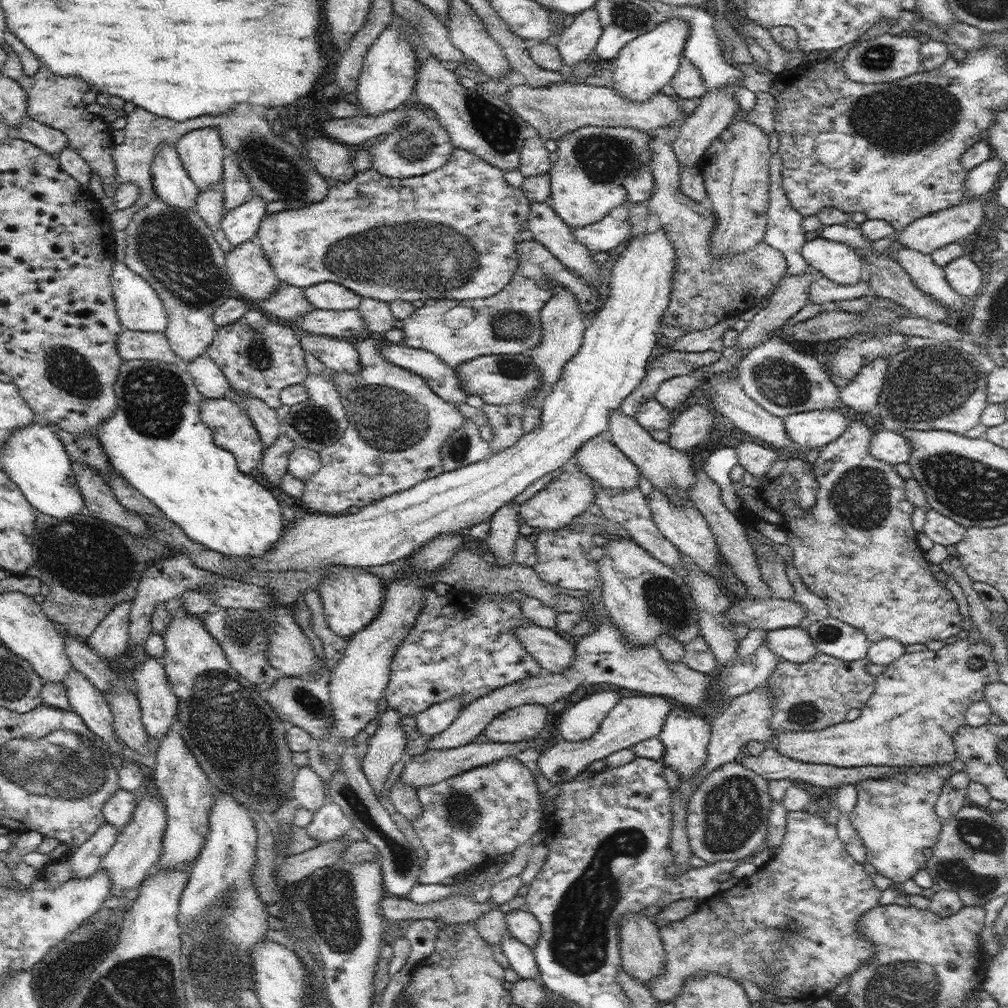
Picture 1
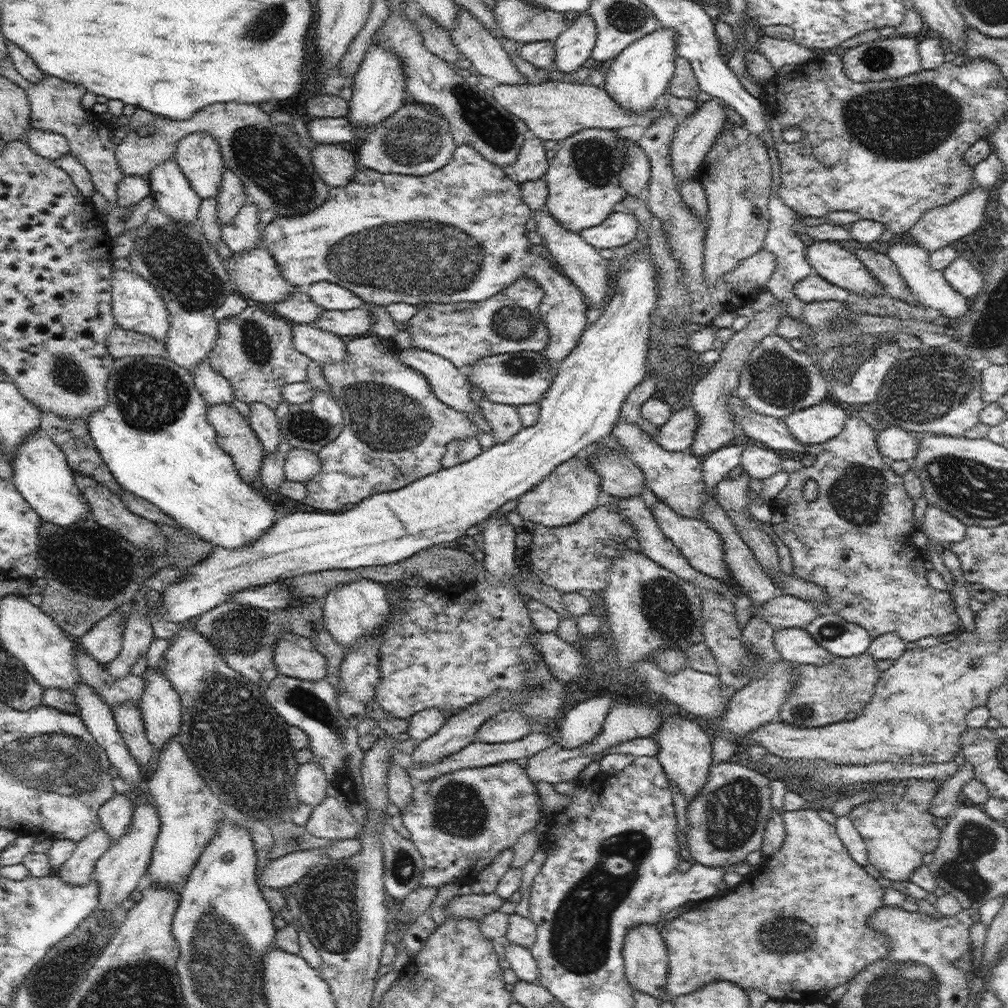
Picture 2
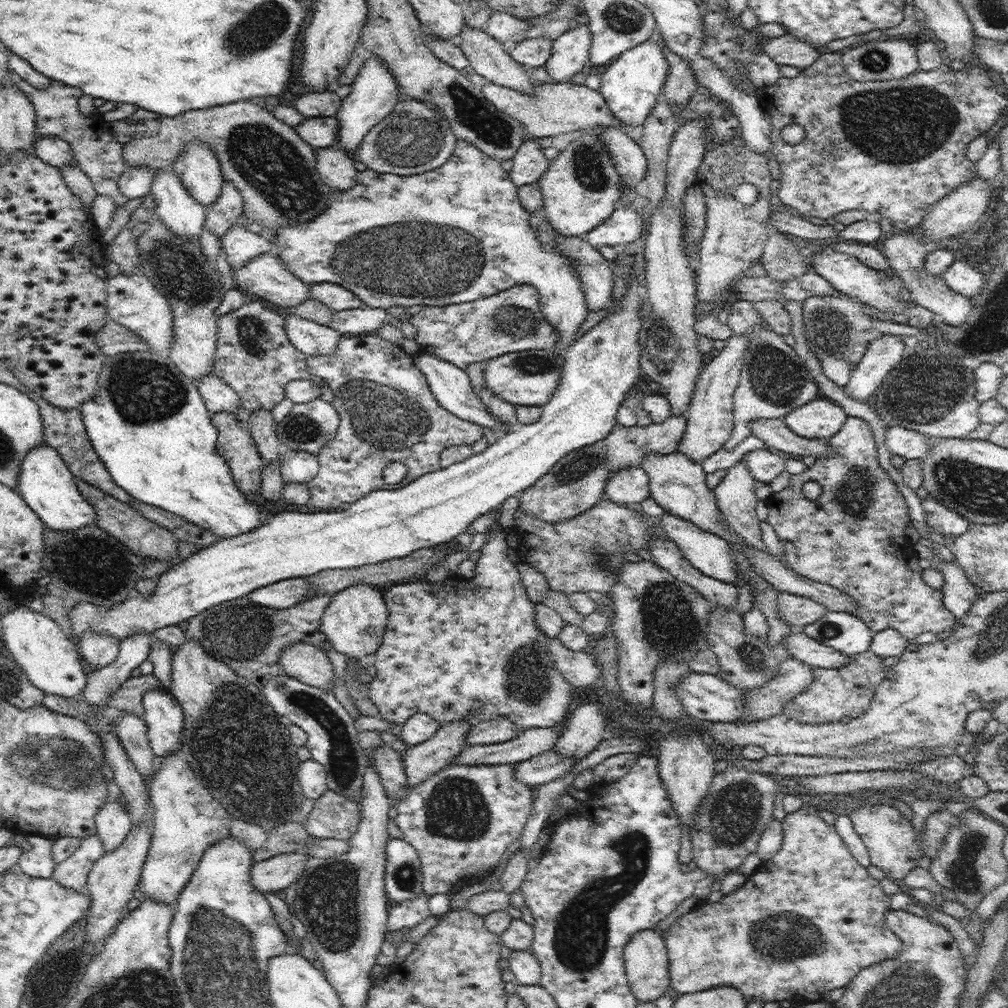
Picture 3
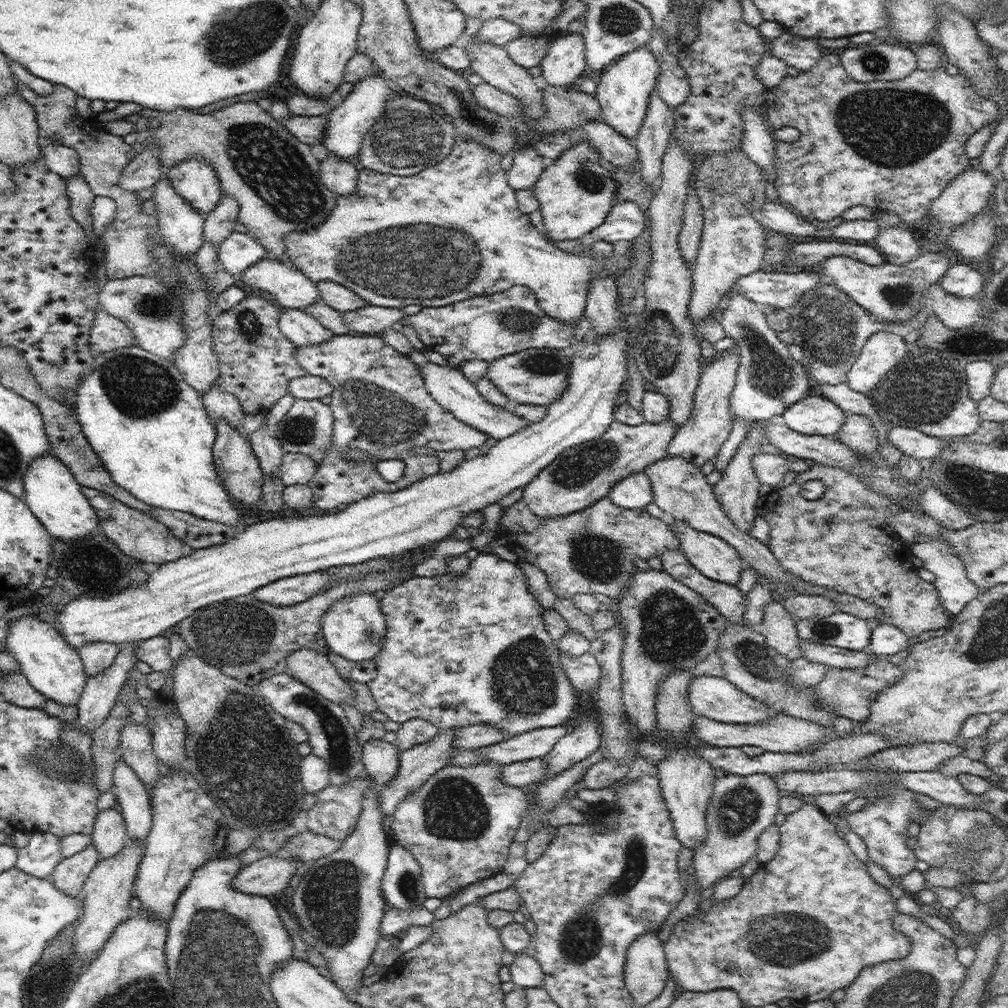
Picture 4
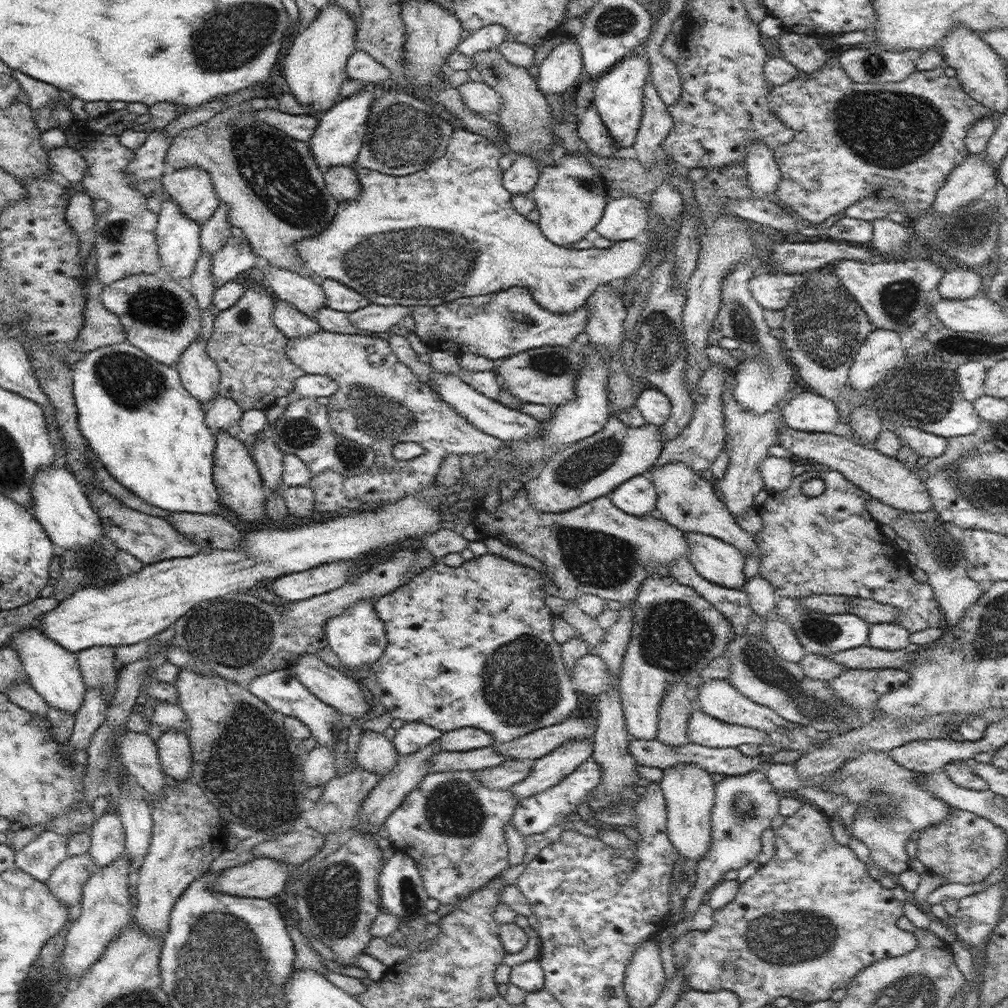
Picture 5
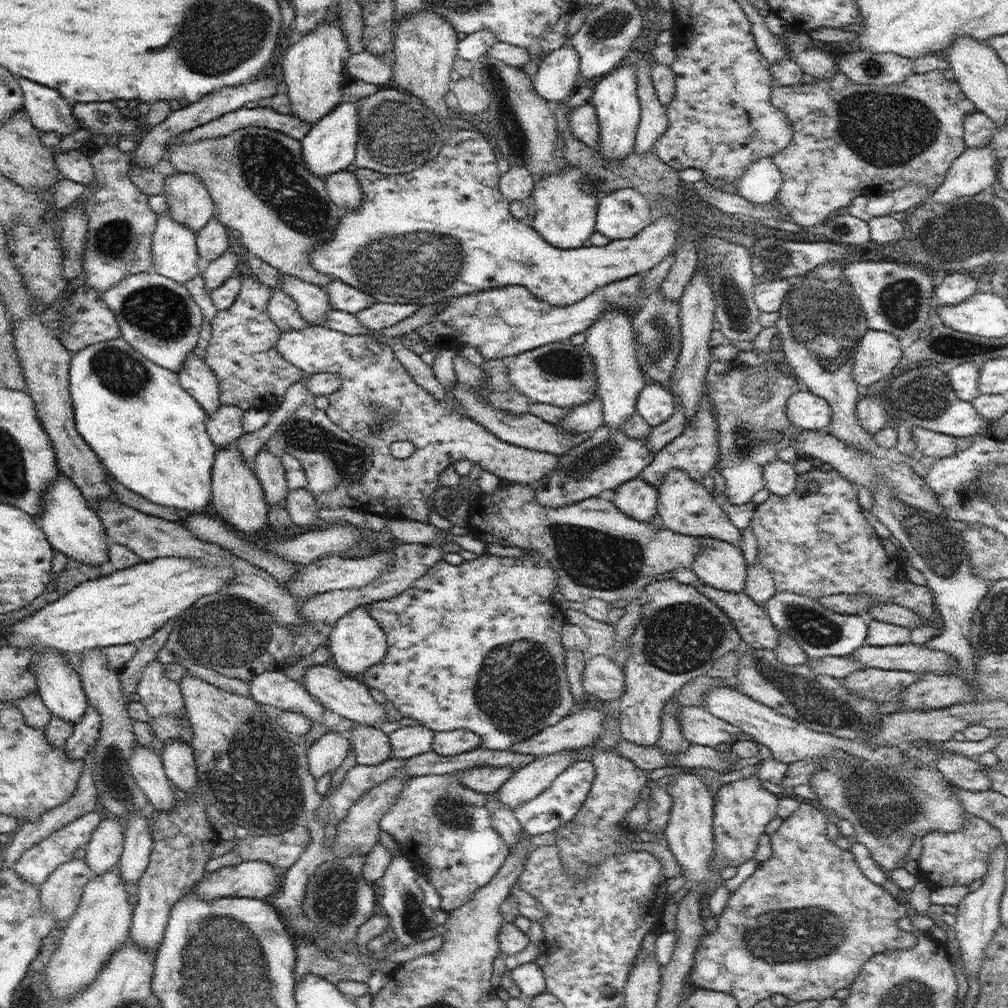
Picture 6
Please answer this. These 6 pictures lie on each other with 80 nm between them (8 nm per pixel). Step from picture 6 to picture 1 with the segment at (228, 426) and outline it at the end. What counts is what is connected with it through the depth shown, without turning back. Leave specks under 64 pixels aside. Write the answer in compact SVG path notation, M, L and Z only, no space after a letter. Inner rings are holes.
M206 353L189 362L187 371L192 375L195 387L206 398L224 398L232 390L226 375Z

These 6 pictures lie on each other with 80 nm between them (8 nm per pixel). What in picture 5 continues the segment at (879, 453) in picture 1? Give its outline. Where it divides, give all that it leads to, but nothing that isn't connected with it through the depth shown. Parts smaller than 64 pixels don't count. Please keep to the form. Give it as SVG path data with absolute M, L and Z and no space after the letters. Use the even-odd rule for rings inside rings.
M899 426L895 431L901 442L906 443L919 457L938 458L945 454L947 439L916 427Z

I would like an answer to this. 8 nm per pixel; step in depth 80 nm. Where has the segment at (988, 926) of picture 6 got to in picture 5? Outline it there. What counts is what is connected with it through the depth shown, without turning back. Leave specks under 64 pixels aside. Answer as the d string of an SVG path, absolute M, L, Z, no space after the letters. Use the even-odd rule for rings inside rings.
M999 883L992 884L974 895L959 900L959 908L951 926L958 940L970 949L975 956L981 954L980 950L988 942L993 928L1000 922L1002 897L1004 893Z

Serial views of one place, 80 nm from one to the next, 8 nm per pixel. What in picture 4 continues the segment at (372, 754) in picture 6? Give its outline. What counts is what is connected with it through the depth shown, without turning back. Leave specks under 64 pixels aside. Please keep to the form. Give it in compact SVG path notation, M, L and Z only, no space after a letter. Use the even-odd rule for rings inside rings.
M368 740L363 745L362 760L366 774L379 786L393 781L399 769L400 751L386 740Z

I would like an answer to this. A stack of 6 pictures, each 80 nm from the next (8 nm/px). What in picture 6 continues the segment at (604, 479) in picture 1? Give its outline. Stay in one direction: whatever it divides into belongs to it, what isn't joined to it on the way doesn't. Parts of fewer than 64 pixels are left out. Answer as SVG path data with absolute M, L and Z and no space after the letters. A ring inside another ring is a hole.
M642 477L617 486L611 499L623 513L638 522L650 522L657 514L657 488Z

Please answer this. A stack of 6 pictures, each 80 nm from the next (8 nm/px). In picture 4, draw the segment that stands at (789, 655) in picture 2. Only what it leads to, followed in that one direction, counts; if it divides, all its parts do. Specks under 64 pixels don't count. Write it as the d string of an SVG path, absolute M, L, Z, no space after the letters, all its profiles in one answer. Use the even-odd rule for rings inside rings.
M801 641L801 654L810 662L820 663L831 668L866 668L876 660L870 648L850 650L832 645L823 645L812 641Z

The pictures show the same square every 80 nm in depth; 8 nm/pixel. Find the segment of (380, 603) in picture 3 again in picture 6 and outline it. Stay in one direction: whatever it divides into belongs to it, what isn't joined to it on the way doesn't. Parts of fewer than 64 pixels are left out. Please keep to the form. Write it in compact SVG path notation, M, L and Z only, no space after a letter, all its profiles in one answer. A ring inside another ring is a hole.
M362 606L351 610L334 623L327 646L332 665L349 677L360 679L370 666L379 664L386 658L387 636L378 621Z

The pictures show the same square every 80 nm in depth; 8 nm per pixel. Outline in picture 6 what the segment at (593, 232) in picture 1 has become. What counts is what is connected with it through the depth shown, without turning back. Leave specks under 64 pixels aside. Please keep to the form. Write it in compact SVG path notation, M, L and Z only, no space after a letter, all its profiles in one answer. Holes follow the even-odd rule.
M632 188L598 198L595 231L611 241L634 238L651 224L650 203Z

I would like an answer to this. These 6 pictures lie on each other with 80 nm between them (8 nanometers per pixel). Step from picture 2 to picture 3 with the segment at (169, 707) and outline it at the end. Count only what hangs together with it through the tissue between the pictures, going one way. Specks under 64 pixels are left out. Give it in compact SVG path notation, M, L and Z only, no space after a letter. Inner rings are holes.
M163 687L154 688L144 694L142 700L144 714L143 719L146 721L148 728L147 736L155 756L163 758L170 753L180 752L182 746L182 732L184 730L184 715L180 704L174 700L174 696L169 690Z

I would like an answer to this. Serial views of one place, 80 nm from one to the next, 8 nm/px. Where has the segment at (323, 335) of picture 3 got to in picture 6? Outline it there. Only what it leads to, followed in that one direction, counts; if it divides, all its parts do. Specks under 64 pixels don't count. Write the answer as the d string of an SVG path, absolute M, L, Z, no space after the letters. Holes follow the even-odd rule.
M279 288L272 289L268 301L268 313L280 331L294 331L311 326L306 320L302 320L302 316L298 313L296 304L290 295L282 292Z

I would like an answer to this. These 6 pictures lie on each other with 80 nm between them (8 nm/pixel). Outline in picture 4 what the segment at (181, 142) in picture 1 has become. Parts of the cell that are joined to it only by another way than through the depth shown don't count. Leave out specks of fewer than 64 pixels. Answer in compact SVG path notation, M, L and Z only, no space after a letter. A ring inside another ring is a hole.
M192 157L165 171L172 188L202 216L212 212L223 198L217 172L206 159Z

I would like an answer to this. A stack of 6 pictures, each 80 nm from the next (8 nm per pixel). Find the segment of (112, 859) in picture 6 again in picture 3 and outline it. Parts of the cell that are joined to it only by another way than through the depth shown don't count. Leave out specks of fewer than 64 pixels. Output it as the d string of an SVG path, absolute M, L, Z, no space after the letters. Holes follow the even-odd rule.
M120 802L105 803L95 817L95 825L99 839L105 852L113 851L120 846L133 827L132 817Z

